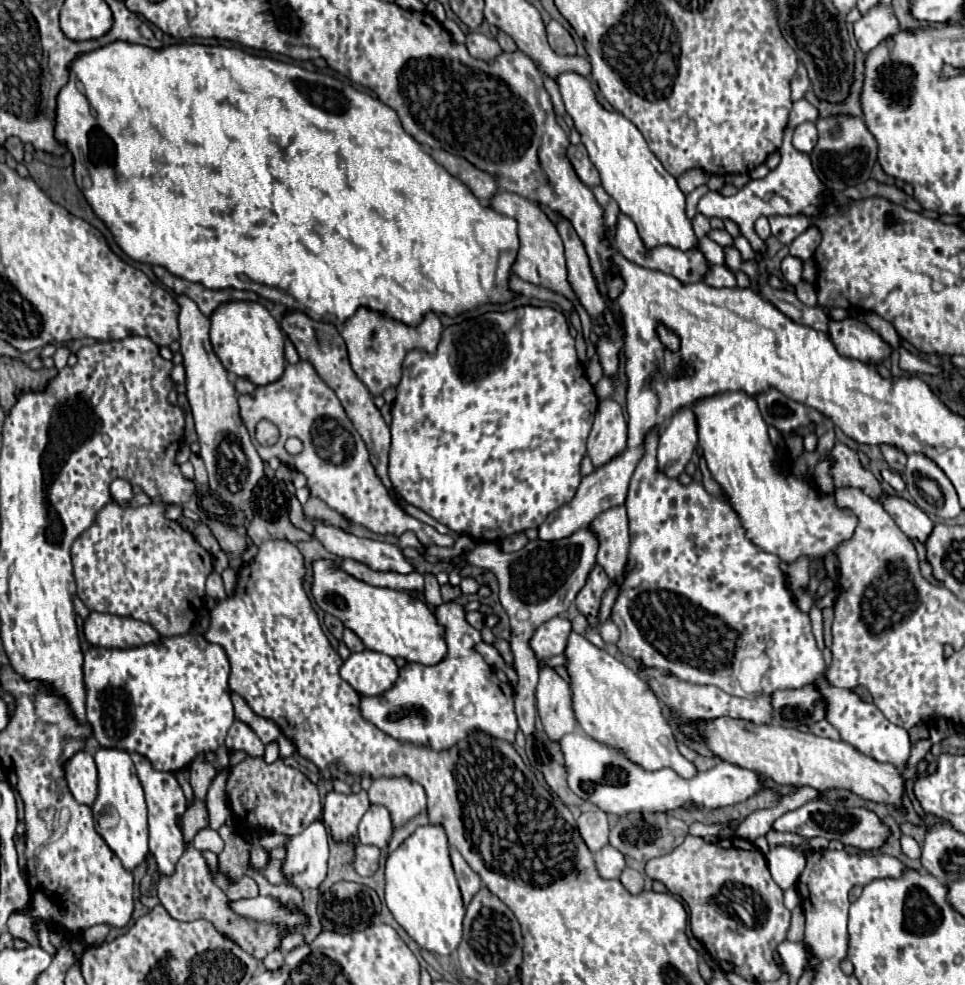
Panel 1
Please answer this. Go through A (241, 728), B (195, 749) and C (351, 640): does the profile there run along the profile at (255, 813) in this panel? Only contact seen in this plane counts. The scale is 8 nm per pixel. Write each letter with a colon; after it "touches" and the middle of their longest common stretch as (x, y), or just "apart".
A: touches (254, 757)
B: apart
C: apart

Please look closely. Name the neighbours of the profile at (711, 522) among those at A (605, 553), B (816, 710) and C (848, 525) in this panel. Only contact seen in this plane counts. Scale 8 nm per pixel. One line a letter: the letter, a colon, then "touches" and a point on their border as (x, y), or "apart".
A: touches (629, 536)
B: touches (805, 685)
C: touches (744, 532)

